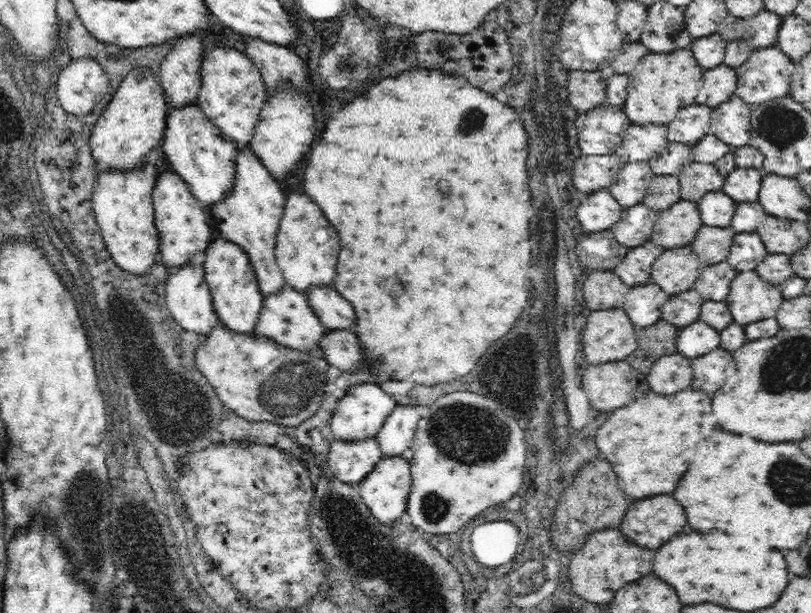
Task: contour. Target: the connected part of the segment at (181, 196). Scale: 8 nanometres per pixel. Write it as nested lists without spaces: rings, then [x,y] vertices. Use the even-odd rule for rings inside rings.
[[[173,171],[156,176],[152,191],[155,225],[159,232],[159,263],[174,272],[184,266],[192,257],[202,255],[211,244],[210,226],[206,222],[204,210],[198,206],[198,199],[190,192],[186,182]]]

